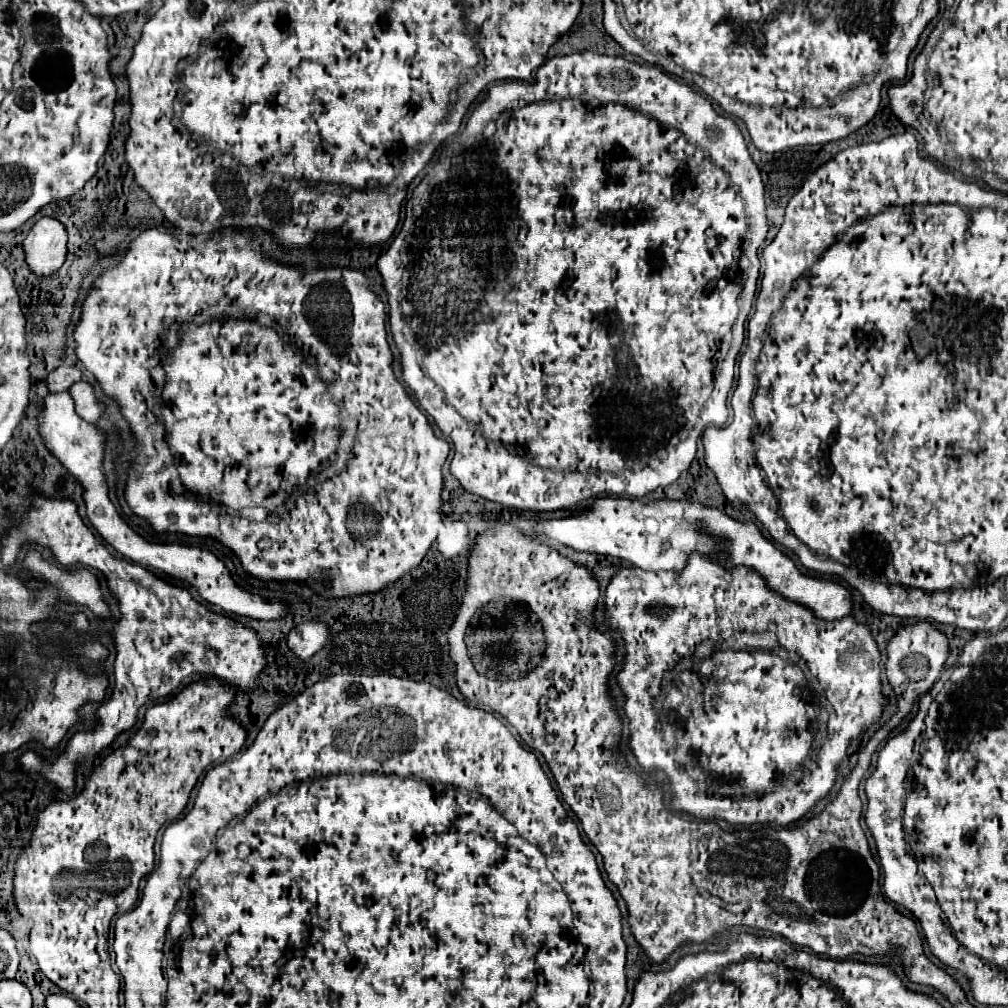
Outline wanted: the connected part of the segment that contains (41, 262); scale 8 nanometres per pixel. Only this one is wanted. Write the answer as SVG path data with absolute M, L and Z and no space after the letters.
M41 217L23 241L27 265L37 275L55 273L67 255L67 229L55 217Z

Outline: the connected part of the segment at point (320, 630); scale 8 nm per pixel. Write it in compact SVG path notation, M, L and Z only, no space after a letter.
M307 621L297 625L289 637L287 645L293 649L293 653L301 659L309 659L315 655L321 647L325 647L329 639L329 625L323 621Z

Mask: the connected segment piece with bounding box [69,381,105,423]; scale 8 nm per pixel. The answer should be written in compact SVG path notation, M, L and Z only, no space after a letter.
M79 381L79 383L75 383L69 391L73 393L73 399L77 401L77 413L79 413L85 421L95 423L95 421L103 415L105 405L99 403L97 391L95 391L95 387L93 387L91 383Z

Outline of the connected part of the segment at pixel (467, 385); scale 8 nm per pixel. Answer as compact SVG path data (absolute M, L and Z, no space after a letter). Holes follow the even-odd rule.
M581 51L573 53L573 55L547 59L535 71L533 79L529 79L529 81L509 81L509 83L493 85L489 95L485 97L485 101L479 103L477 109L473 111L473 115L469 117L465 131L455 135L453 139L449 139L441 147L441 151L443 153L439 153L439 157L427 169L421 183L415 187L413 197L407 201L407 215L403 221L403 227L401 227L399 235L393 239L393 243L389 245L389 249L377 259L377 269L383 277L383 289L387 291L387 297L389 297L389 323L393 329L395 345L401 353L401 363L399 363L401 377L409 385L409 389L415 393L419 407L423 411L427 411L433 417L439 431L453 441L453 459L449 465L451 475L469 493L475 493L483 499L501 503L505 507L535 509L535 511L575 509L581 501L593 499L599 495L615 495L615 497L623 495L629 499L641 499L649 491L673 483L683 471L689 469L691 461L695 459L697 441L699 441L701 433L705 431L705 427L707 425L721 427L721 425L725 425L725 421L729 417L727 393L733 387L733 373L735 373L733 369L735 369L737 355L739 355L745 339L745 321L748 319L757 292L759 279L757 249L765 241L765 235L769 231L767 219L765 219L765 187L761 181L759 169L747 151L745 139L743 139L737 123L731 117L721 117L721 115L713 113L713 107L705 97L695 93L687 83L665 75L659 67L631 63L623 57L609 57L609 55L603 55L597 51ZM539 467L551 469L555 473L539 473Z

